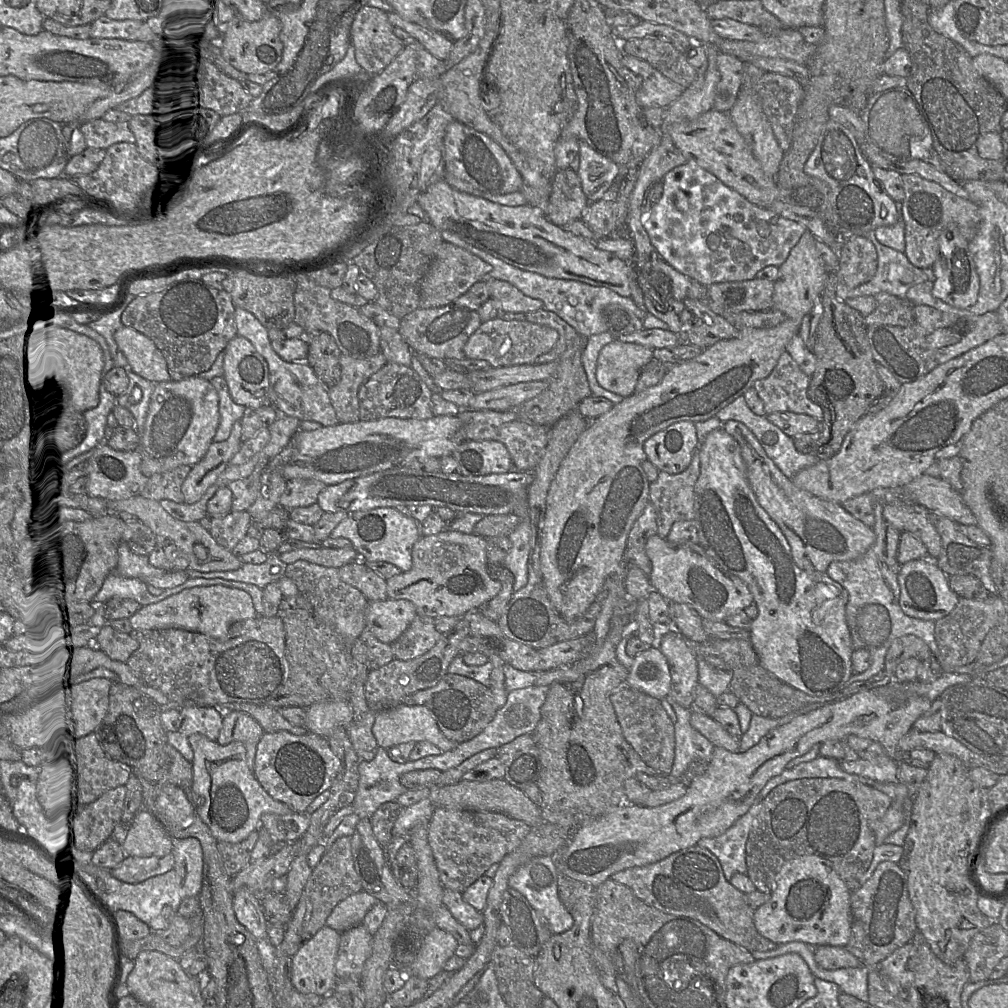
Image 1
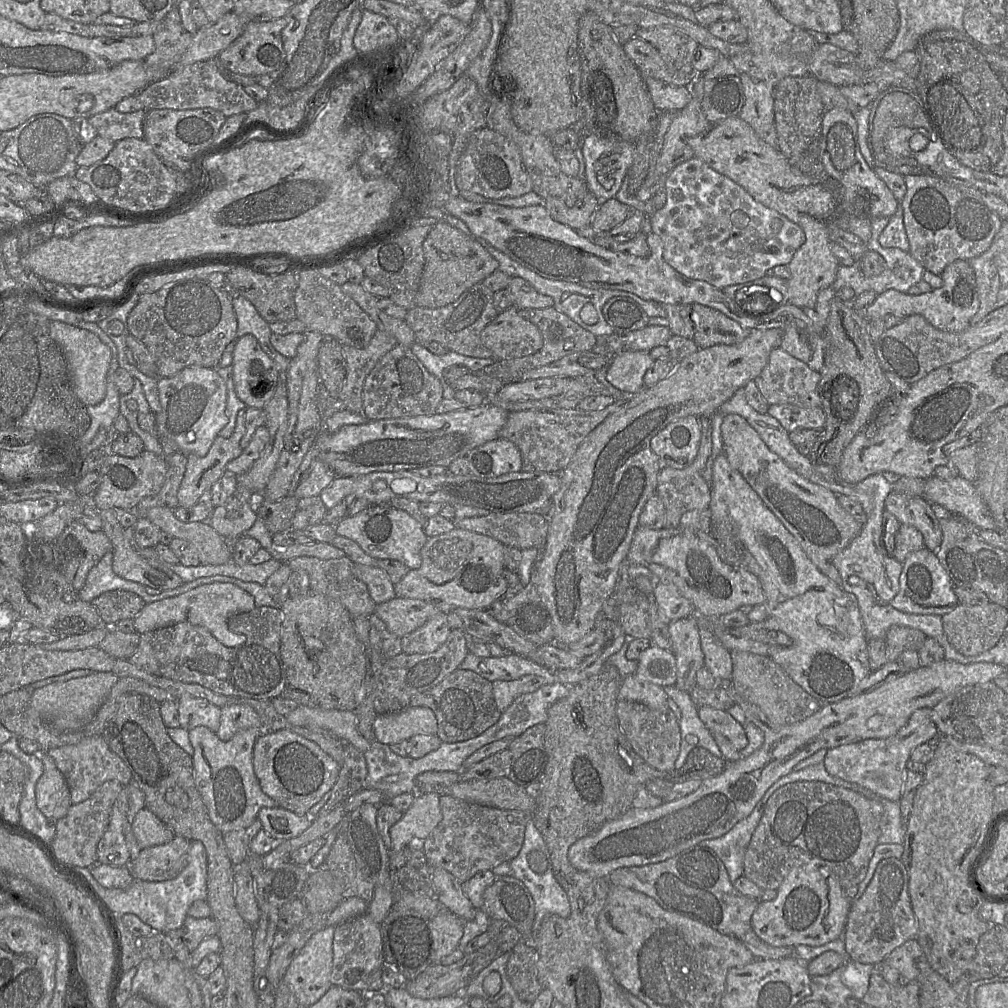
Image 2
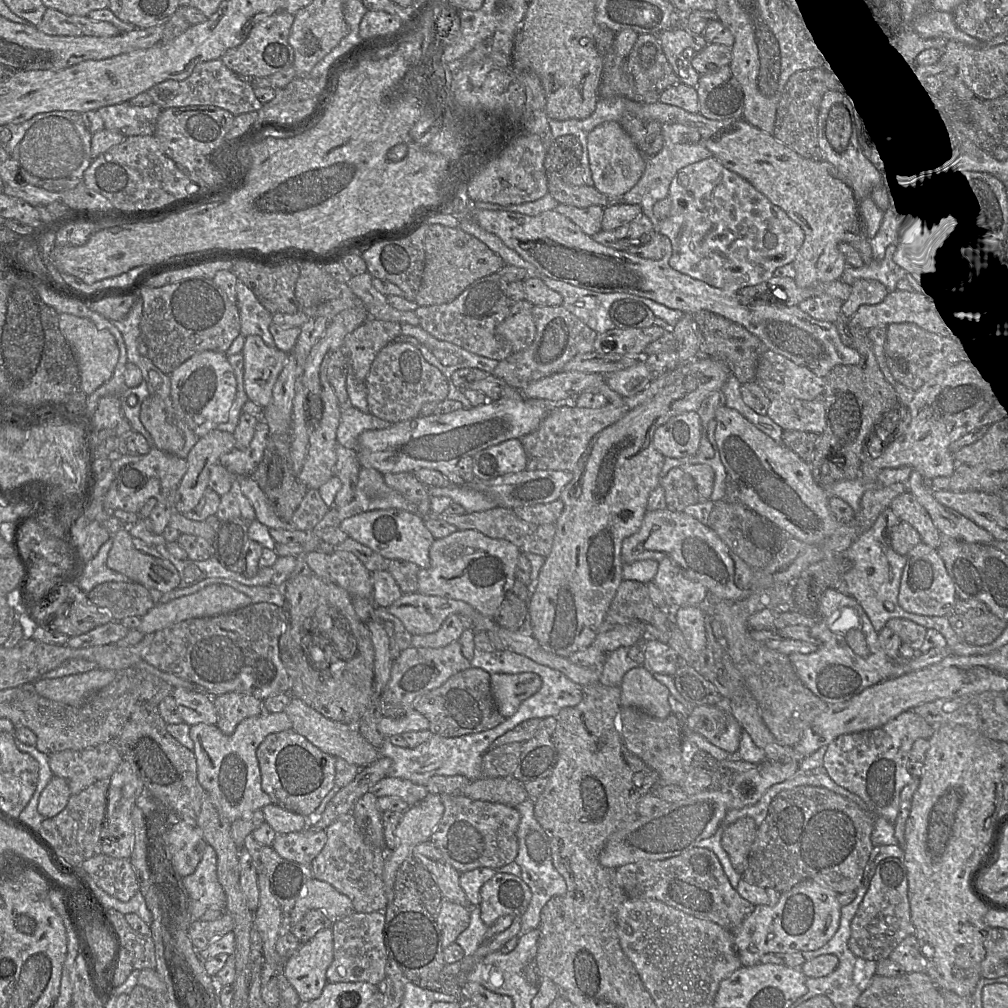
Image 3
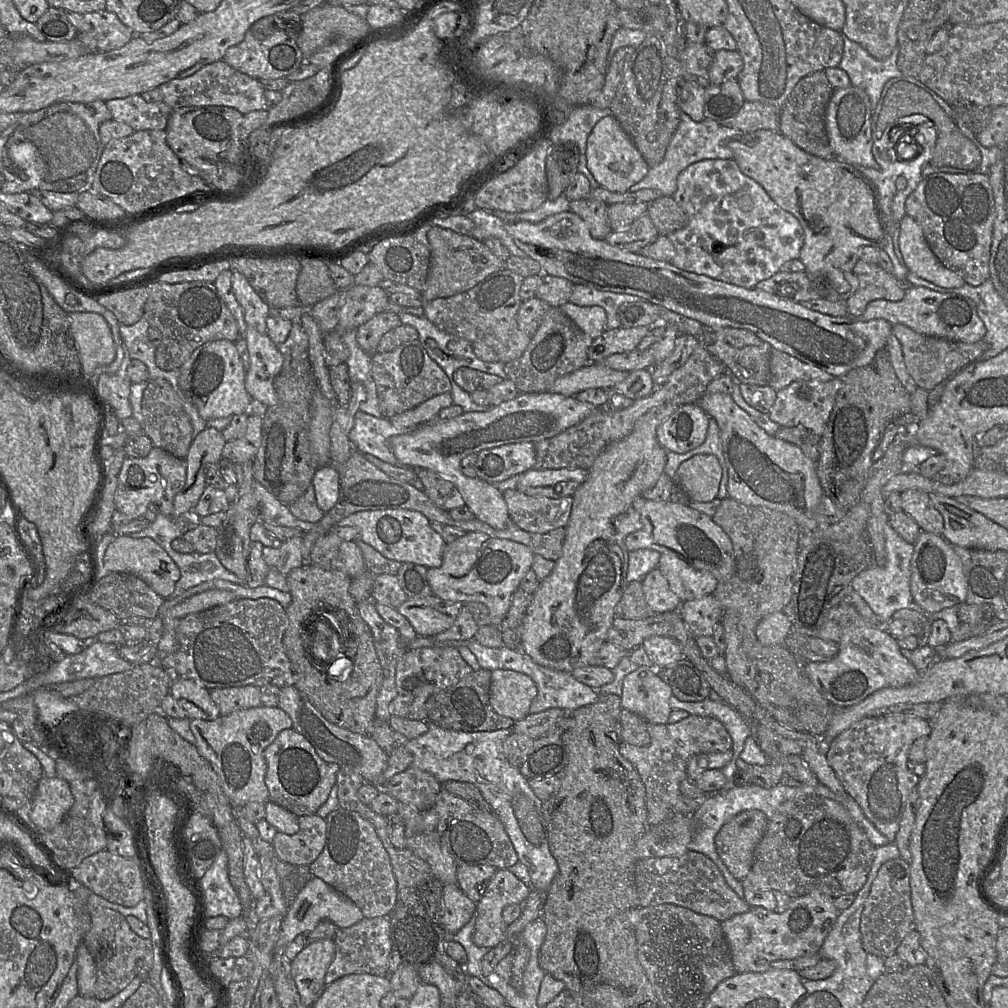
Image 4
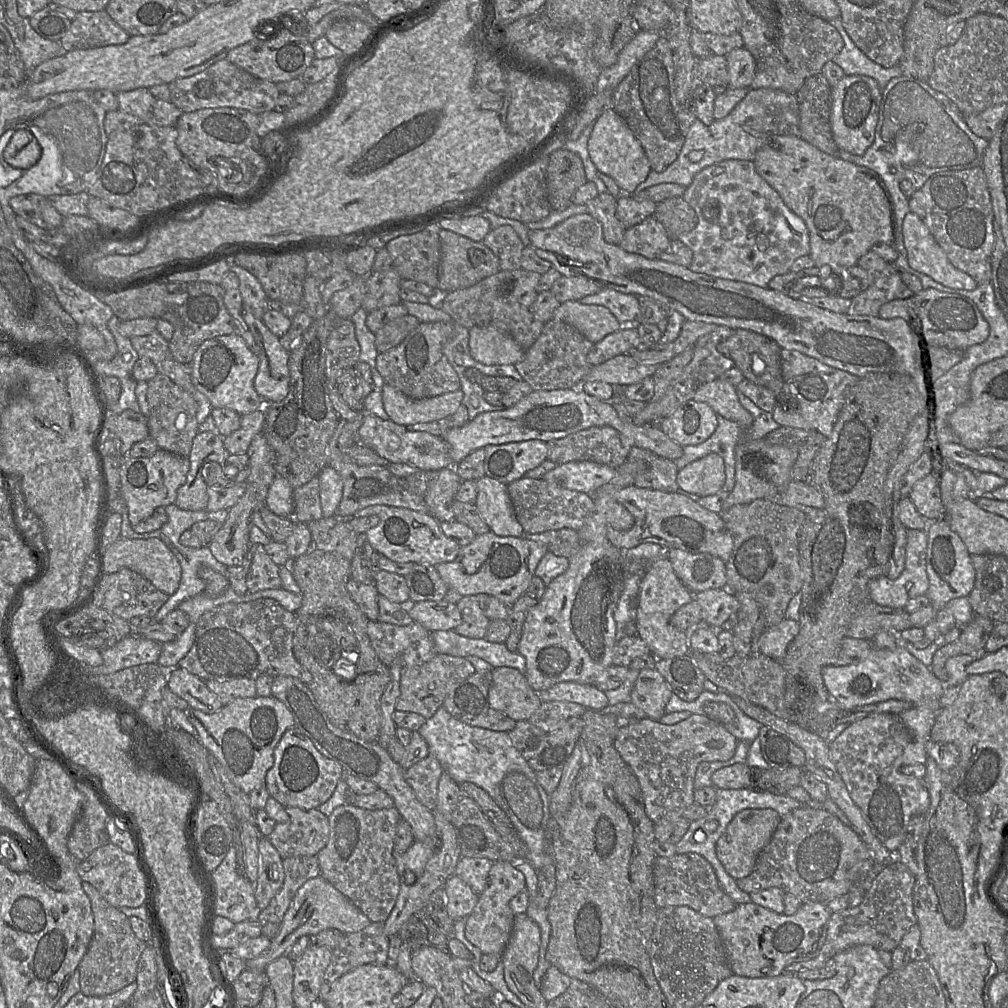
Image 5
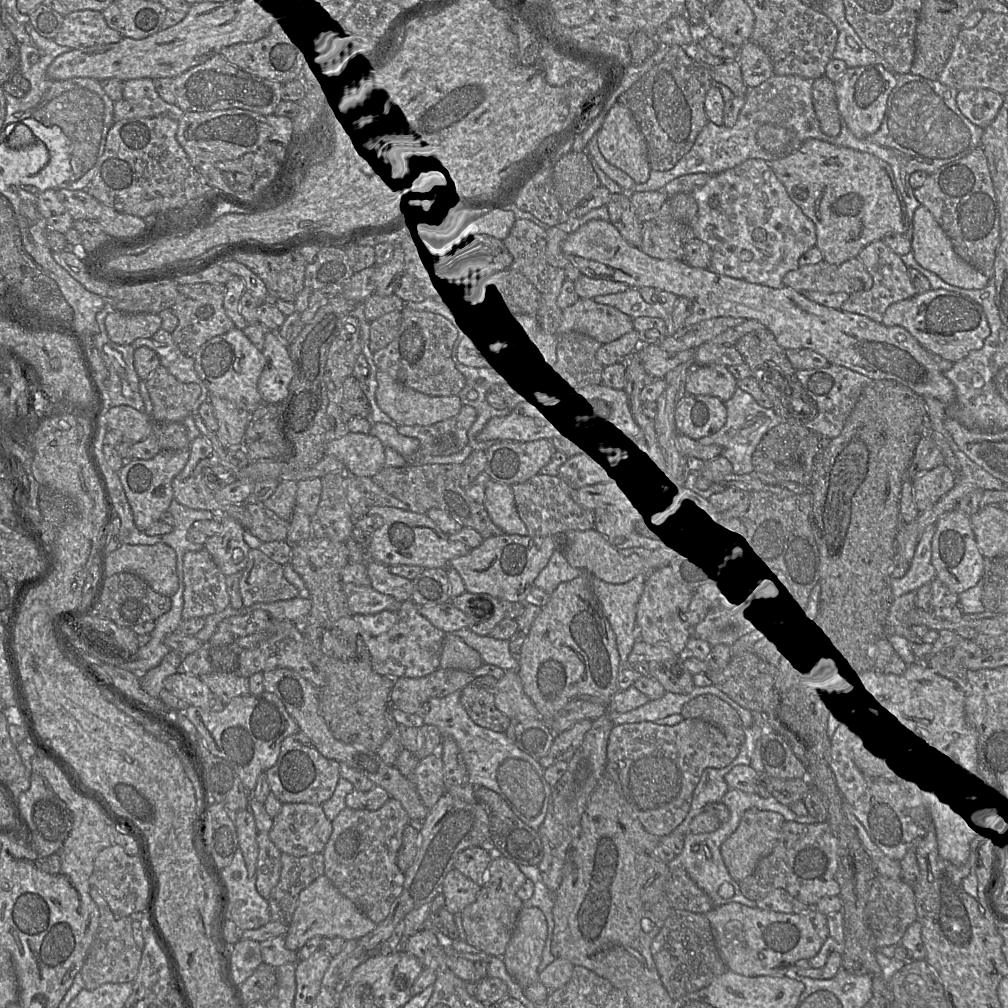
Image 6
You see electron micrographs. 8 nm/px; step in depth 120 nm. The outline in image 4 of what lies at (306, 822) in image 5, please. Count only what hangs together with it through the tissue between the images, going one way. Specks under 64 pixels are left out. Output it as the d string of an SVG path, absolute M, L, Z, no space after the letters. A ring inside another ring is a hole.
M317 814L298 817L299 829L288 835L277 831L273 848L280 860L309 866L322 852L326 842L326 820Z

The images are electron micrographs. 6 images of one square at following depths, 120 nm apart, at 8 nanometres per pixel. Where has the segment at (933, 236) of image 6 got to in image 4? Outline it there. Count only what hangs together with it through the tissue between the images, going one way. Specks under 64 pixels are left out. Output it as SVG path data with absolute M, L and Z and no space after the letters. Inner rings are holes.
M907 214L900 221L899 247L905 266L918 277L943 288L959 288L966 283L961 276L939 261L930 249L921 226Z

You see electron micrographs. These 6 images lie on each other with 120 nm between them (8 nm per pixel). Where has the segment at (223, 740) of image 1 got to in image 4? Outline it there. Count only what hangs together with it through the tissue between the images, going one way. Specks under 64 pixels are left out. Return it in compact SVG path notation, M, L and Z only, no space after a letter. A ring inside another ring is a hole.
M255 685L214 688L209 691L212 700L219 708L221 716L226 716L236 710L262 705L260 687Z

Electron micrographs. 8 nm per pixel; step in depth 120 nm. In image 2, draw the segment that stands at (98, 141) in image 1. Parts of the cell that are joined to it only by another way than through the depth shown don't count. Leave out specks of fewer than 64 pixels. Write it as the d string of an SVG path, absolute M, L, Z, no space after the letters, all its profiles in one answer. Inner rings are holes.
M114 107L88 118L103 138L118 142L124 138L144 139L146 110L121 113Z

